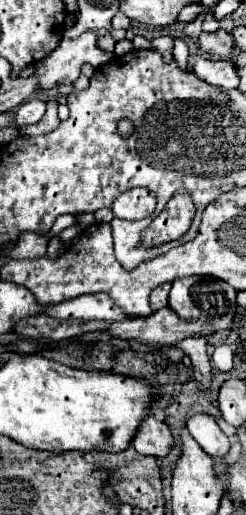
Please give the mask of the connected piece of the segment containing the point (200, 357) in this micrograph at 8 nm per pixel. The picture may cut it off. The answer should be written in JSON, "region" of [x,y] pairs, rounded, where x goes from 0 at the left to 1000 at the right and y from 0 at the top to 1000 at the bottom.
{"region":[[[764,652],[756,660],[724,664],[724,668],[699,668],[707,676],[740,680],[756,691],[772,691],[780,699],[780,711],[789,711],[789,730],[797,738],[813,738],[821,746],[854,746],[862,738],[862,726],[854,726],[854,695],[846,695],[846,683],[837,683],[837,656],[821,652]]]}

